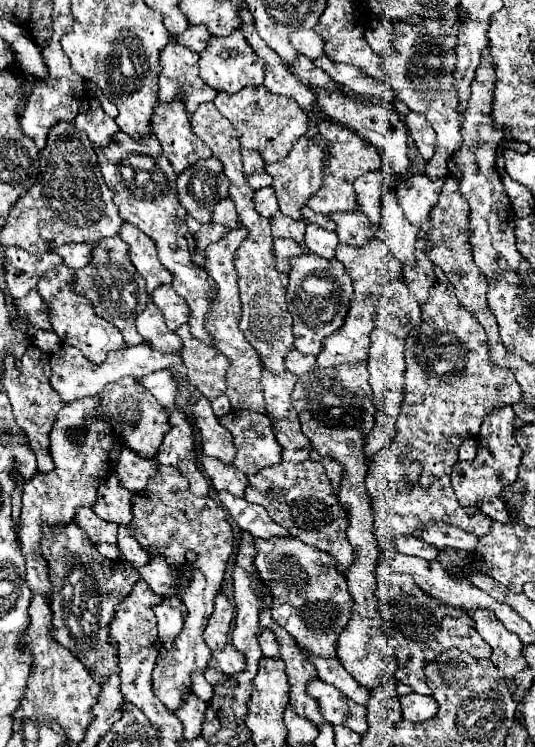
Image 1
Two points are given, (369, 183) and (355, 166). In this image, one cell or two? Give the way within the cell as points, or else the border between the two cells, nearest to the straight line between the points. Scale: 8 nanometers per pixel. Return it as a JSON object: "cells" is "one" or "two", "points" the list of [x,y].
{"cells":"two","points":[[359,209],[353,185],[354,180],[364,174],[384,168]]}

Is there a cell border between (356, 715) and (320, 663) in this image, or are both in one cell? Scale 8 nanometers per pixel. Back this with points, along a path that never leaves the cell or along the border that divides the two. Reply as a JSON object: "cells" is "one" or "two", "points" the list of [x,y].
{"cells":"two","points":[[319,679],[338,688],[340,692],[343,692],[348,698],[350,698],[350,700],[356,702],[356,704],[360,704],[360,706],[366,707]]}

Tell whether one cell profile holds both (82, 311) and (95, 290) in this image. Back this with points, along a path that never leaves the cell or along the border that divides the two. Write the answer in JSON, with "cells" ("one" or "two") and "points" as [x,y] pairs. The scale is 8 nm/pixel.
{"cells":"two","points":[[76,271],[74,290],[89,298],[96,314],[112,323],[121,332],[127,345]]}

